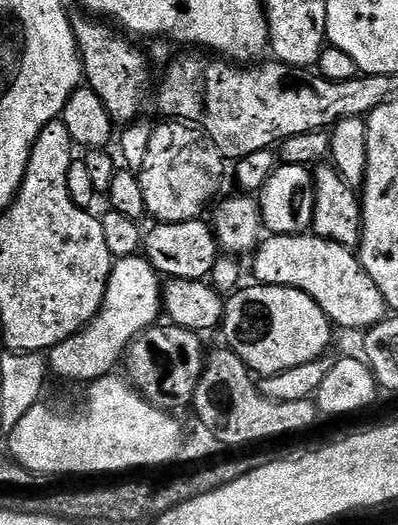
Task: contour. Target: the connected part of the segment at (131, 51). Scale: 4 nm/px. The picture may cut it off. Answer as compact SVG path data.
M93 17L85 18L89 19L73 19L73 32L77 38L77 48L81 51L84 82L95 93L99 93L99 101L107 105L107 113L113 118L114 124L128 125L140 116L137 114L149 99L150 56L146 52L144 55L133 44L136 42L132 38L126 37L108 22Z

